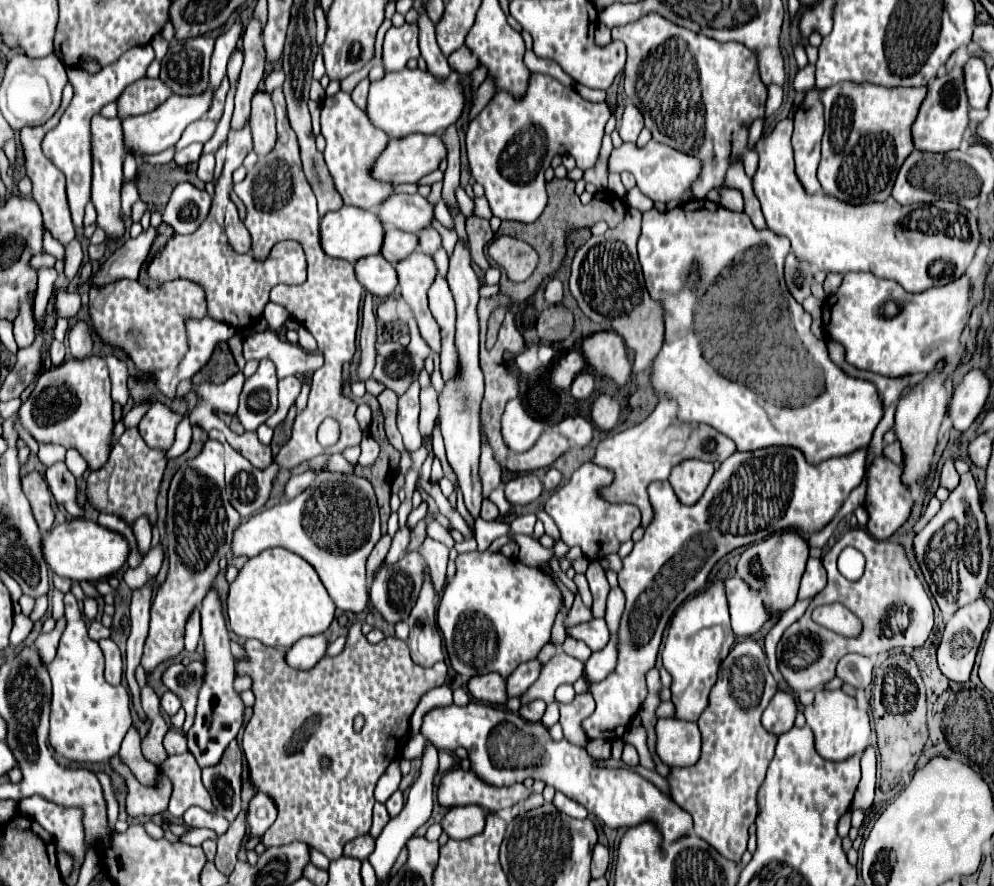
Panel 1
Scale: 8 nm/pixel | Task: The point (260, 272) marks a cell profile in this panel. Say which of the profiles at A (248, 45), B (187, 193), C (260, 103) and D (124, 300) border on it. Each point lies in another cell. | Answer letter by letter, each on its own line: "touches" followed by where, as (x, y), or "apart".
A: touches (241, 126)
B: touches (201, 222)
C: touches (251, 135)
D: touches (189, 281)

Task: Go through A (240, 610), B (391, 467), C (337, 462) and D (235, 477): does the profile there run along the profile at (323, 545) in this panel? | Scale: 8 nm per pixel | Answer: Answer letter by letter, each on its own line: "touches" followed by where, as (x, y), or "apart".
A: touches (310, 564)
B: touches (376, 498)
C: touches (339, 472)
D: touches (253, 515)

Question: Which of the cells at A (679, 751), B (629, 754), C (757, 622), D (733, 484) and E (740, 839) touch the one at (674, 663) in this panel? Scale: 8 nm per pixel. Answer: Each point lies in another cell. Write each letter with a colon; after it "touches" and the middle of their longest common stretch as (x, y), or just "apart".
A: touches (683, 720)
B: apart
C: touches (728, 610)
D: touches (681, 605)
E: touches (716, 680)

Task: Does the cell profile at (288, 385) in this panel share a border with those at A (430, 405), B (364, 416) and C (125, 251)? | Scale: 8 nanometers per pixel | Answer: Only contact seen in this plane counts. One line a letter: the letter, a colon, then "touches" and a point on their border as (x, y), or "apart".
A: apart
B: apart
C: apart

